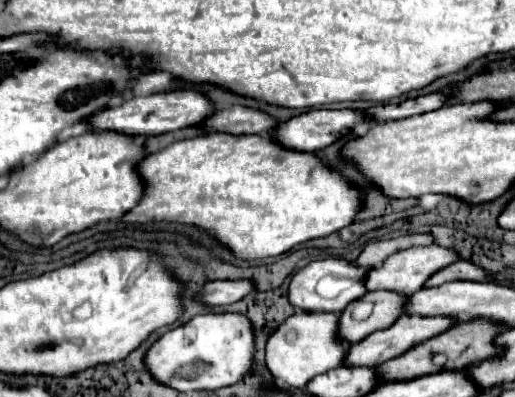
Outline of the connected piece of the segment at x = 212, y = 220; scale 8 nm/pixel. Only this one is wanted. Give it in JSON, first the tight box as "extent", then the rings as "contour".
{"extent":[119,133,361,261],"contour":[[[211,133],[177,141],[137,163],[137,175],[143,183],[143,195],[137,207],[129,209],[119,221],[123,223],[183,223],[207,231],[241,261],[255,261],[287,253],[309,239],[327,237],[353,223],[361,201],[359,191],[339,173],[329,171],[315,153],[289,151],[261,135],[227,135]]]}

